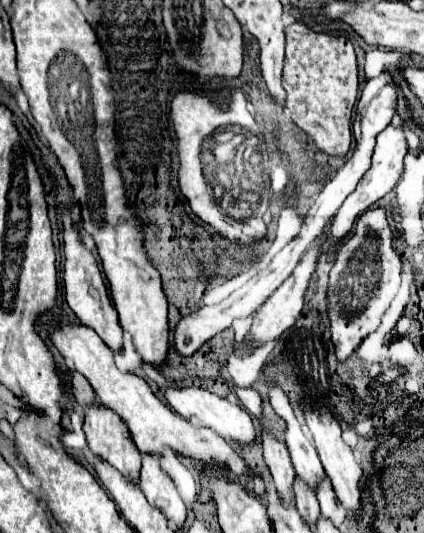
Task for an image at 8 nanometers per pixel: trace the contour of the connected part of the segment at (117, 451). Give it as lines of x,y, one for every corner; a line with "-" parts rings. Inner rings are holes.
94,403
86,407
86,415
84,415
84,433
90,445
90,451
102,459
106,459
112,467
118,467
118,471
122,471
126,475
126,479
130,479
134,485
138,485
138,467
142,465
142,455
136,447
136,443
132,441
130,429
128,425
118,417
118,413
114,413
112,409
108,409
102,403

